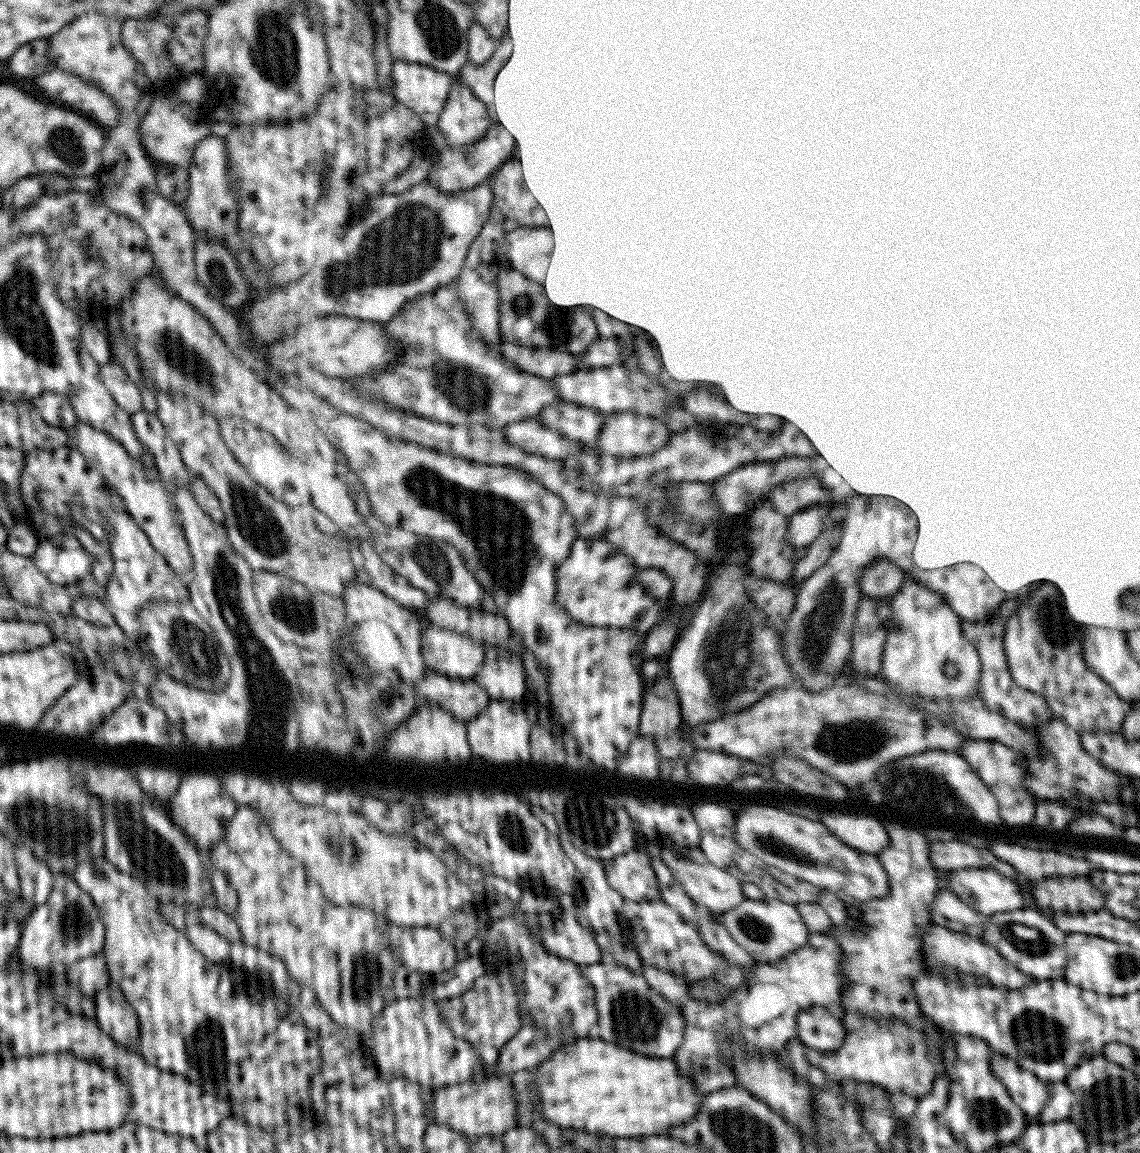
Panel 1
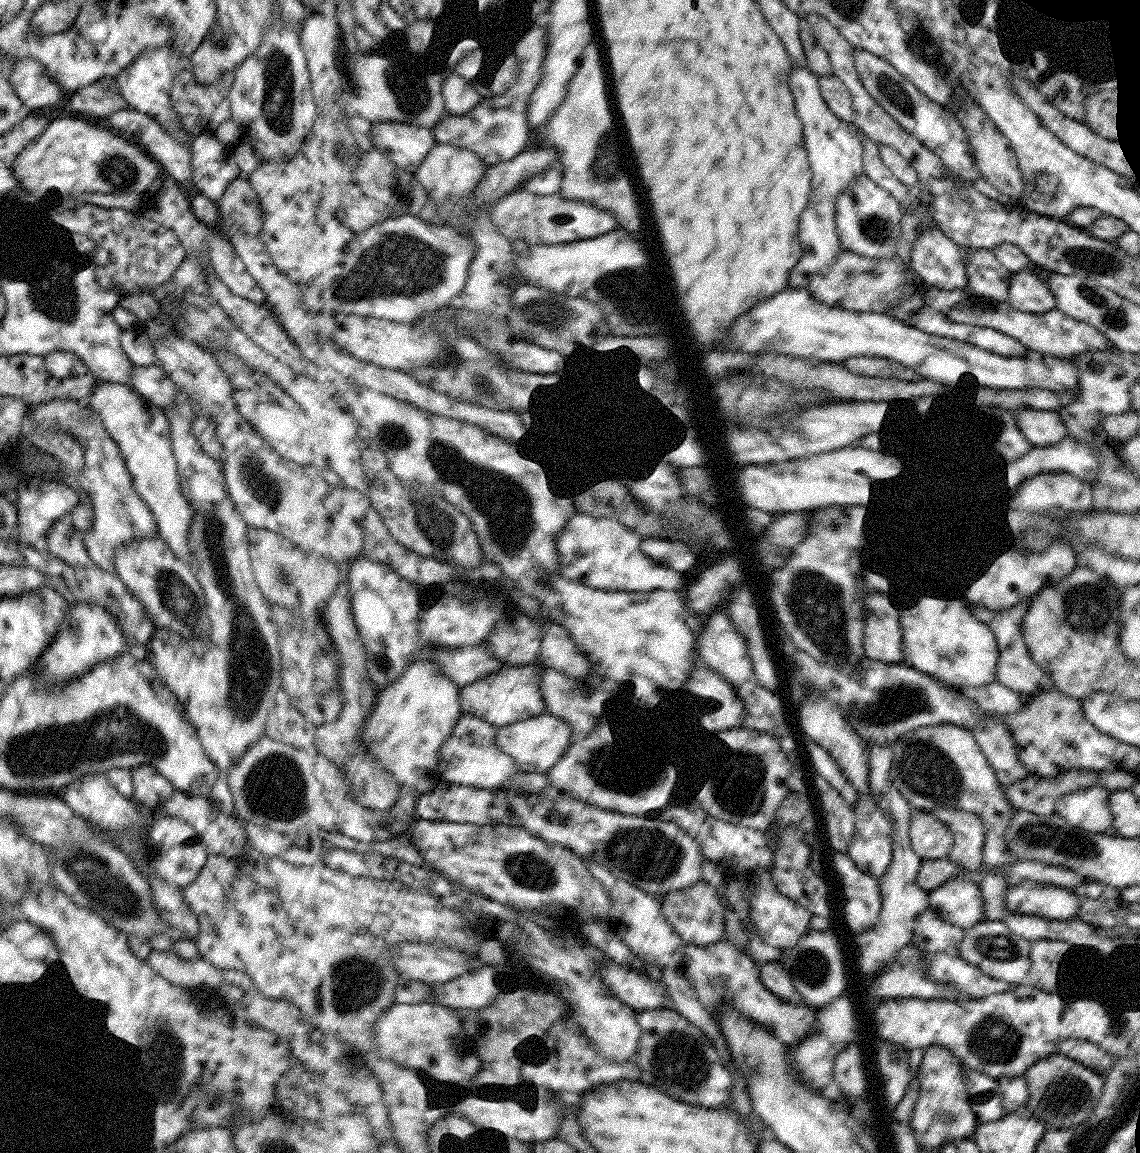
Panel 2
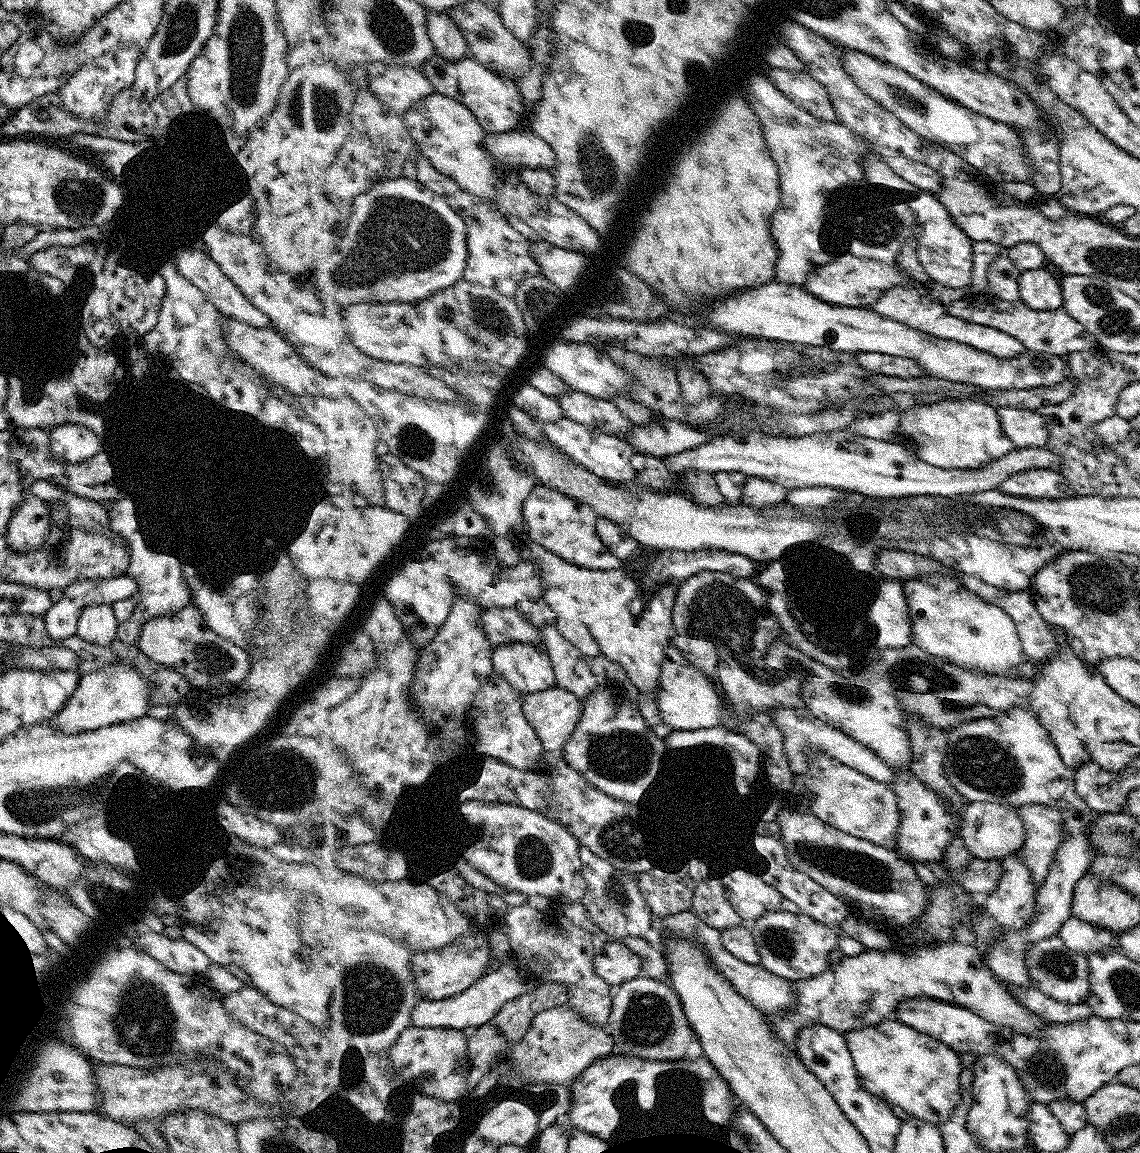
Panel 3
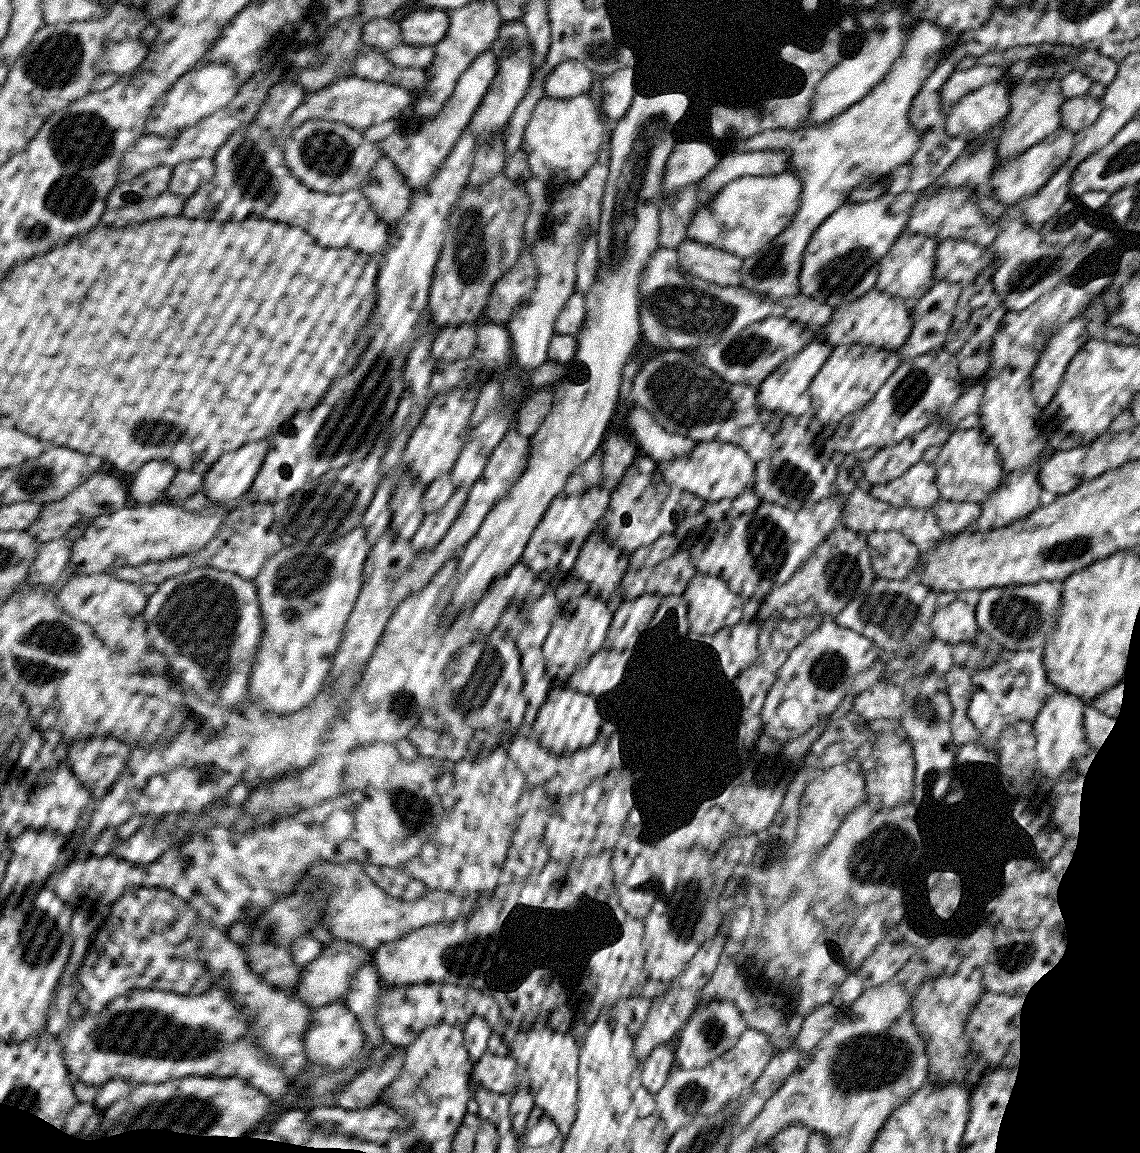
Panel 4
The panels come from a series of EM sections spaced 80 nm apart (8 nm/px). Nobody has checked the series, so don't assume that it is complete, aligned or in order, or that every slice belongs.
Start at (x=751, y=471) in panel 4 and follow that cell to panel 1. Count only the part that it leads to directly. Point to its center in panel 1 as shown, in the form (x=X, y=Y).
(x=642, y=765)

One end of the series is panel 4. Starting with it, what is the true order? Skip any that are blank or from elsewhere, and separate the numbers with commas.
4, 3, 2, 1

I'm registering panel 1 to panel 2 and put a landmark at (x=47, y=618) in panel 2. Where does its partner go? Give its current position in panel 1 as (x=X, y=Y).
(x=65, y=665)

